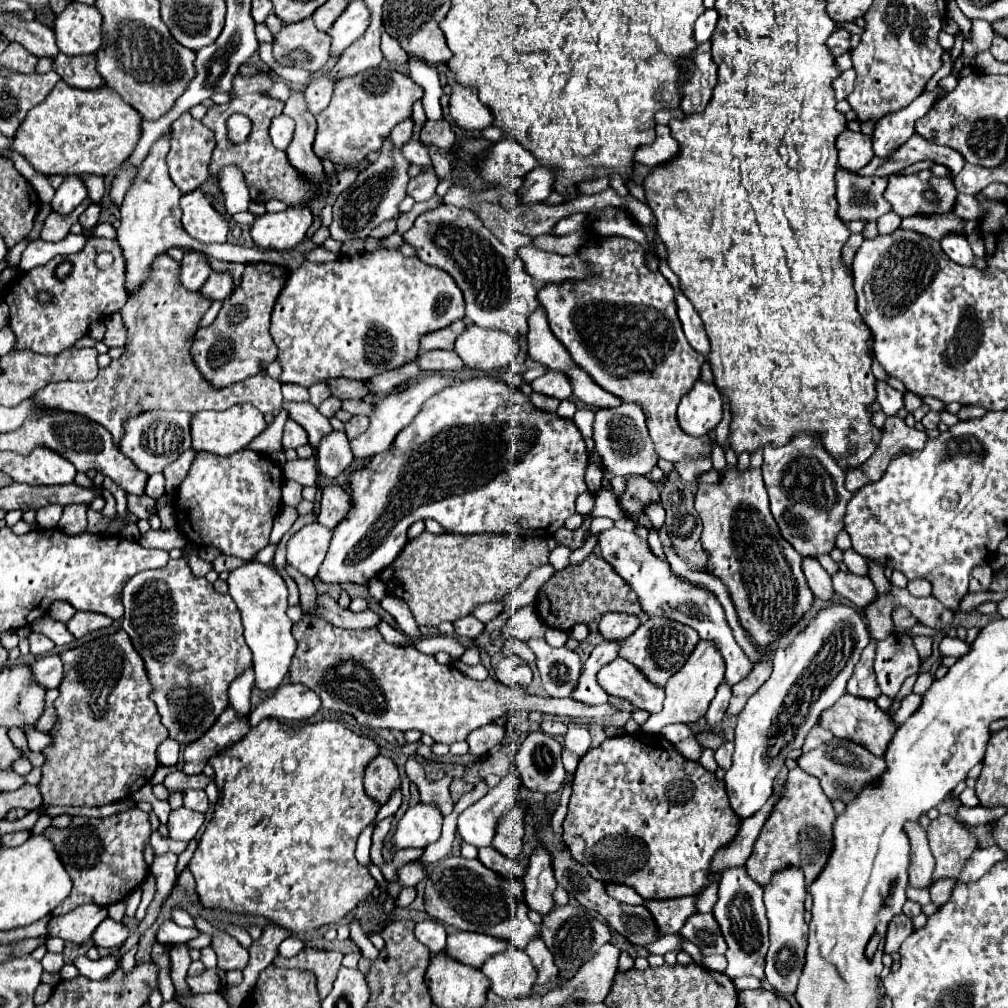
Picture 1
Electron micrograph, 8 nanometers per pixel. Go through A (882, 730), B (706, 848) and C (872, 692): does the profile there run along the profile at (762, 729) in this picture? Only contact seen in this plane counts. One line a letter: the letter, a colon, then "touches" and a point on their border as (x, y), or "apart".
A: touches (829, 708)
B: touches (728, 803)
C: touches (855, 664)

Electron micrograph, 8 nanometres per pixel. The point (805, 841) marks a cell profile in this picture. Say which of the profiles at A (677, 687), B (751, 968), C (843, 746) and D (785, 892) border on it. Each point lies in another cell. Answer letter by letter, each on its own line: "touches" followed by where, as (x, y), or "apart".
A: apart
B: touches (751, 878)
C: touches (817, 779)
D: touches (785, 868)

